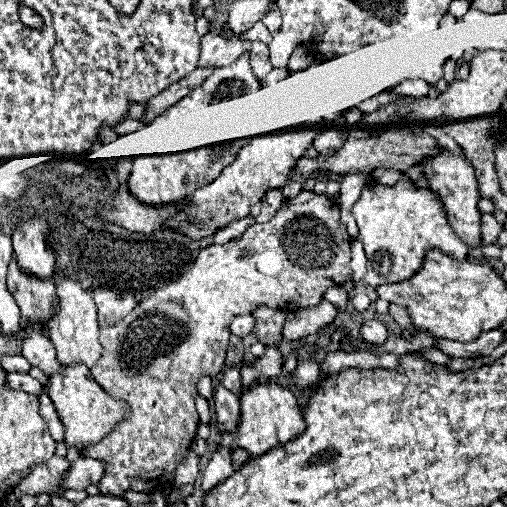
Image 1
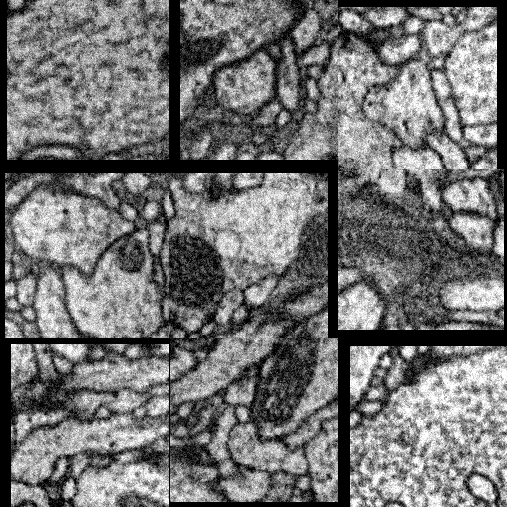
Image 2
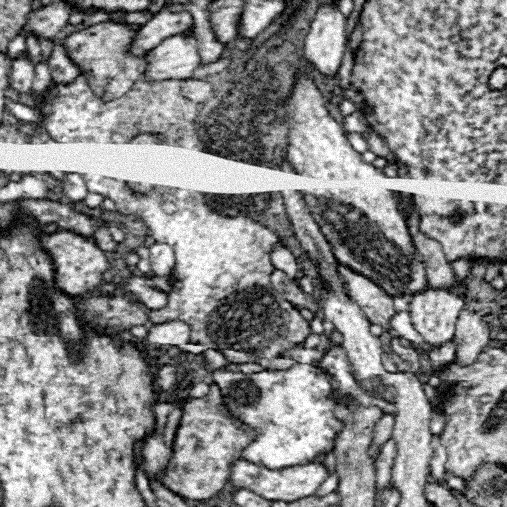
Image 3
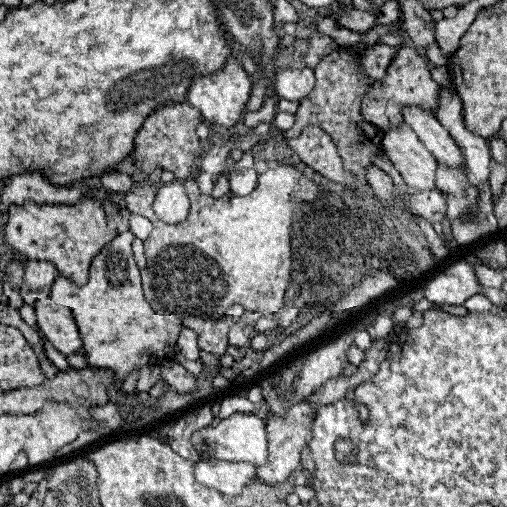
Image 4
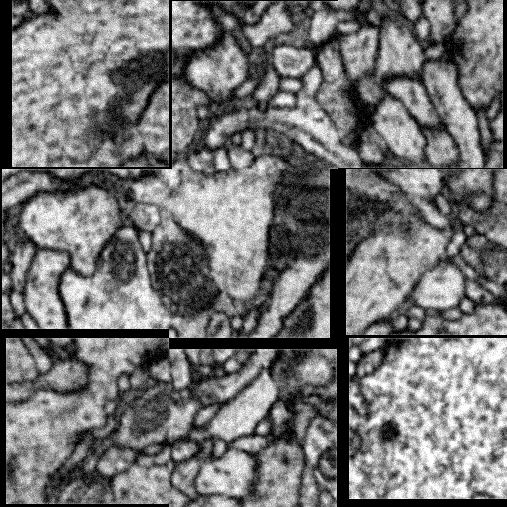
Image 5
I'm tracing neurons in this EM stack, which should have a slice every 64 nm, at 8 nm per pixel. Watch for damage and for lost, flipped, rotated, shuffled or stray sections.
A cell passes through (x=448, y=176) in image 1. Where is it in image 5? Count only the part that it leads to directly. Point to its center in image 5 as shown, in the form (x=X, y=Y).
(x=43, y=303)

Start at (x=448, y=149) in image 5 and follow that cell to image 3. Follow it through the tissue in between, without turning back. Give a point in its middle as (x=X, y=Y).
(x=225, y=13)

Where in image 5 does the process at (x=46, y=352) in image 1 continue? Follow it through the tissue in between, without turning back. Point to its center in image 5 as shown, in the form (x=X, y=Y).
(x=410, y=90)

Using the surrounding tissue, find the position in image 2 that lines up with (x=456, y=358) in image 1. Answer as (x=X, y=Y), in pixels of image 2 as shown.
(x=63, y=154)

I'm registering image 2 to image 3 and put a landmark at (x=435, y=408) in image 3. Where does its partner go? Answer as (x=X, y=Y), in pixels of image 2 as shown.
(x=151, y=451)

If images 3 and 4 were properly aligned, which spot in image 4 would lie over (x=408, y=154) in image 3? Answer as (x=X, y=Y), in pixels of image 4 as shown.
(x=379, y=388)

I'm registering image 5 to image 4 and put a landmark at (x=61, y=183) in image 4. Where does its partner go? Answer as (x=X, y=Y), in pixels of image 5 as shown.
(x=73, y=175)

